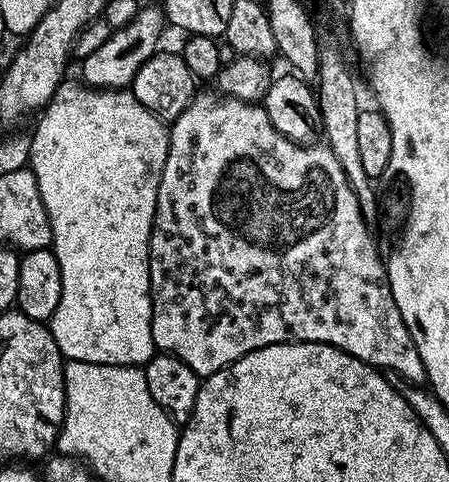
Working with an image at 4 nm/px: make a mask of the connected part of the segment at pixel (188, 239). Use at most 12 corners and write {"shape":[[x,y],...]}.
{"shape":[[195,93],[150,233],[199,379],[323,342],[426,382],[326,144]]}

